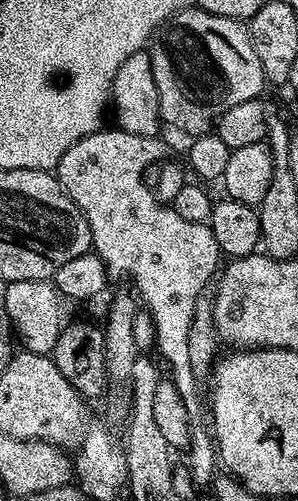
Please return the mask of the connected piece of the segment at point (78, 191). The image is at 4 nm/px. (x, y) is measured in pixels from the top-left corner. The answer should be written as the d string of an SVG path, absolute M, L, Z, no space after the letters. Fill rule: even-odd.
M119 128L108 129L95 130L93 134L77 140L60 158L60 163L54 167L54 173L70 200L74 200L74 204L78 204L78 208L86 216L92 237L92 250L104 261L109 275L133 274L136 277L135 289L151 314L156 329L155 349L160 350L161 356L168 361L168 366L172 369L170 378L181 393L189 413L196 416L200 410L200 398L196 395L198 376L190 364L190 328L192 317L196 314L193 302L203 295L200 293L207 288L208 281L210 286L221 269L222 255L218 240L214 240L211 226L194 220L182 220L182 216L178 216L171 205L158 201L154 190L144 183L144 169L169 157L168 146L163 142L163 137L134 136L134 132Z

